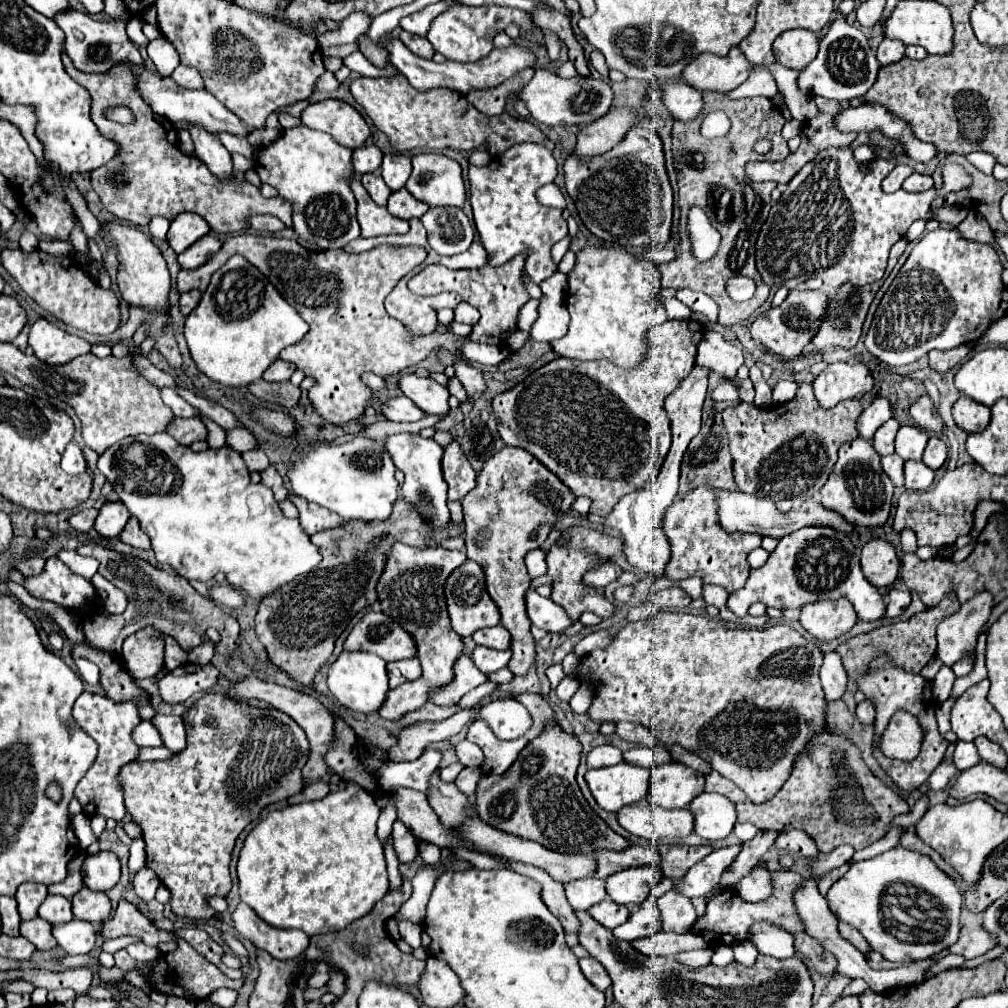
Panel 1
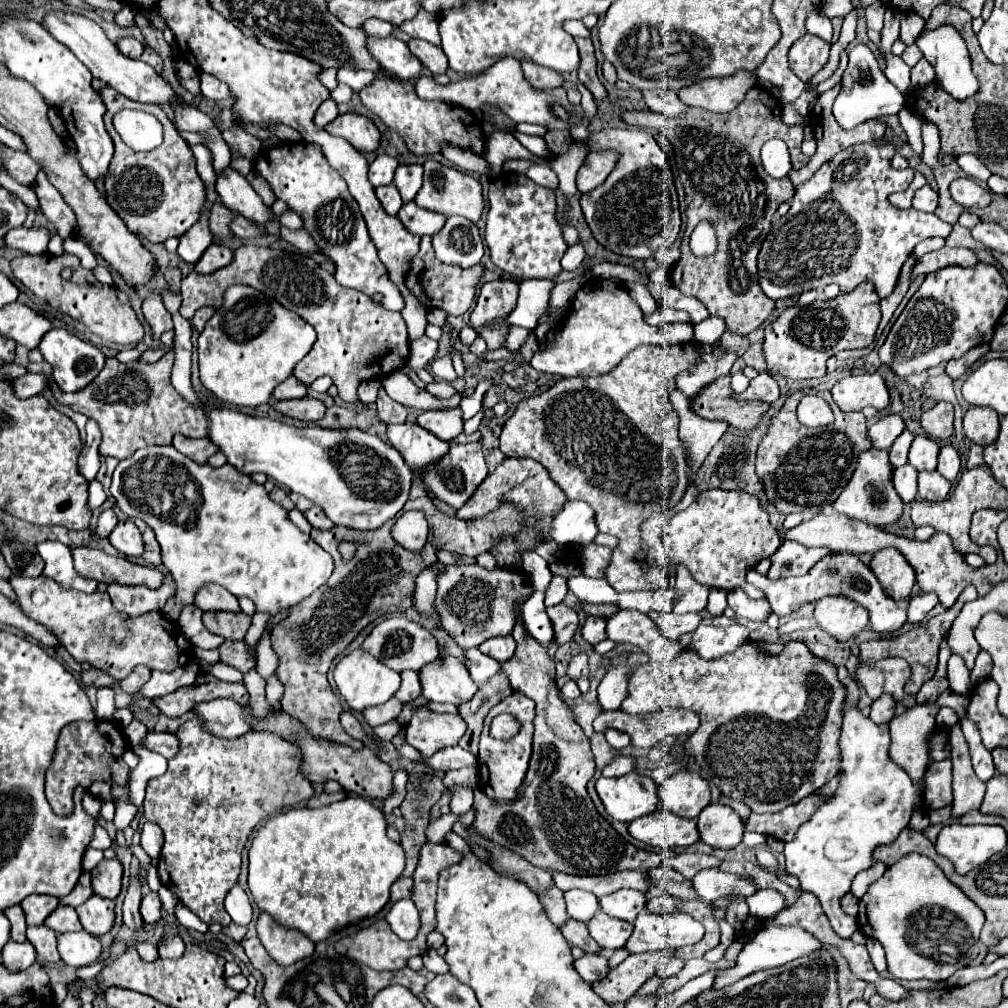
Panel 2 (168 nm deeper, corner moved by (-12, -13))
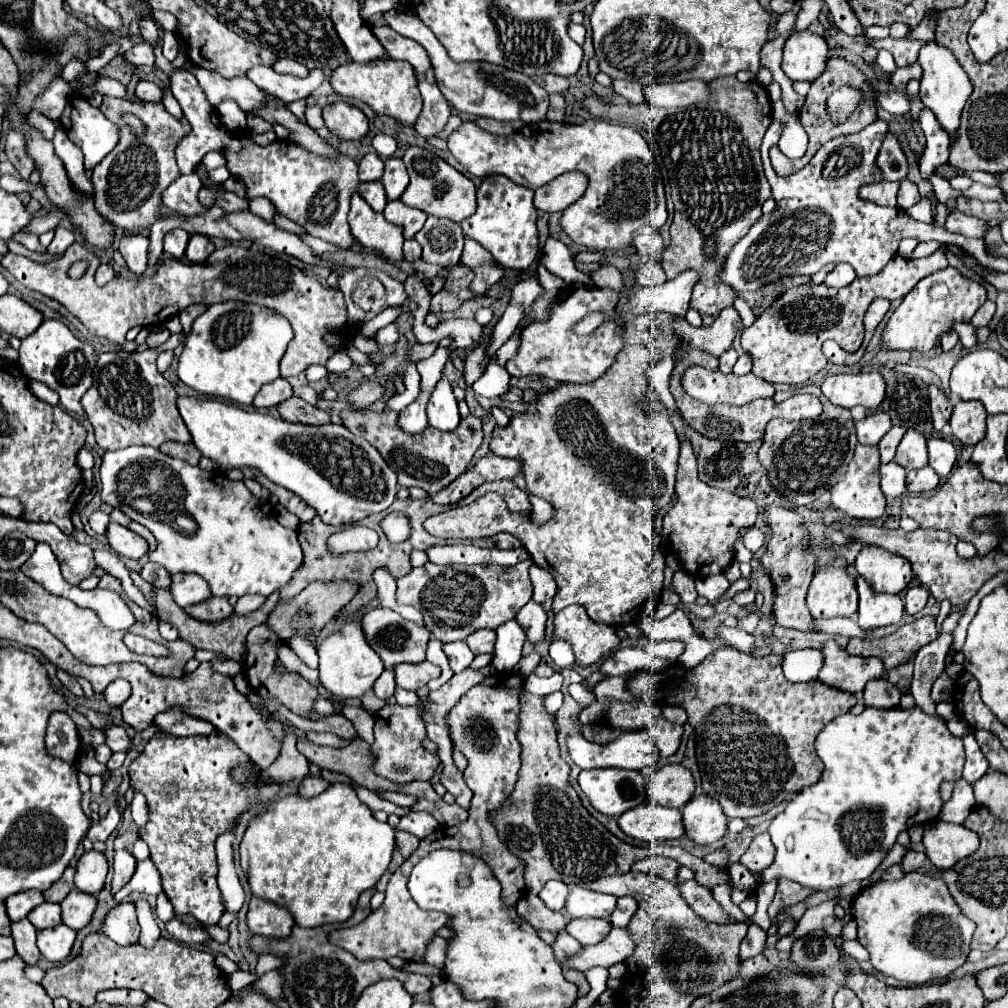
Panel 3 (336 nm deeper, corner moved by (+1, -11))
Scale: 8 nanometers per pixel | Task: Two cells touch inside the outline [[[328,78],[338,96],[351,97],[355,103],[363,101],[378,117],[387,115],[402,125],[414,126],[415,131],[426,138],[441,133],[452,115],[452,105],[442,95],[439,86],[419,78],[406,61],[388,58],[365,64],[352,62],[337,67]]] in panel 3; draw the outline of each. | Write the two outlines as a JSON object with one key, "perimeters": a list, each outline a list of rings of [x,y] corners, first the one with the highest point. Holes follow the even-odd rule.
{"perimeters":[[[[388,58],[365,64],[352,62],[337,67],[328,78],[338,96],[343,96],[344,99],[351,97],[351,101],[355,103],[363,101],[378,117],[387,115],[408,126],[414,126],[417,118],[420,118],[423,103],[418,88],[419,77],[413,66],[406,61]]],[[[419,78],[418,88],[423,109],[420,118],[417,118],[416,123],[414,123],[414,128],[419,135],[430,138],[443,131],[443,127],[452,115],[452,105],[442,95],[436,83],[431,83],[425,78]]]]}

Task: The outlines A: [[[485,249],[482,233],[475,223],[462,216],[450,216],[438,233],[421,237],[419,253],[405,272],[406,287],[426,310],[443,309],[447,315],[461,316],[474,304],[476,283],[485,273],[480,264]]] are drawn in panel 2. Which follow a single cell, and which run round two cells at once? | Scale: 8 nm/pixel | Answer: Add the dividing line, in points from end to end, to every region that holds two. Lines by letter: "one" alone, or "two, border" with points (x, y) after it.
A: two, border (431, 236), (434, 255), (442, 262), (461, 268), (479, 264)

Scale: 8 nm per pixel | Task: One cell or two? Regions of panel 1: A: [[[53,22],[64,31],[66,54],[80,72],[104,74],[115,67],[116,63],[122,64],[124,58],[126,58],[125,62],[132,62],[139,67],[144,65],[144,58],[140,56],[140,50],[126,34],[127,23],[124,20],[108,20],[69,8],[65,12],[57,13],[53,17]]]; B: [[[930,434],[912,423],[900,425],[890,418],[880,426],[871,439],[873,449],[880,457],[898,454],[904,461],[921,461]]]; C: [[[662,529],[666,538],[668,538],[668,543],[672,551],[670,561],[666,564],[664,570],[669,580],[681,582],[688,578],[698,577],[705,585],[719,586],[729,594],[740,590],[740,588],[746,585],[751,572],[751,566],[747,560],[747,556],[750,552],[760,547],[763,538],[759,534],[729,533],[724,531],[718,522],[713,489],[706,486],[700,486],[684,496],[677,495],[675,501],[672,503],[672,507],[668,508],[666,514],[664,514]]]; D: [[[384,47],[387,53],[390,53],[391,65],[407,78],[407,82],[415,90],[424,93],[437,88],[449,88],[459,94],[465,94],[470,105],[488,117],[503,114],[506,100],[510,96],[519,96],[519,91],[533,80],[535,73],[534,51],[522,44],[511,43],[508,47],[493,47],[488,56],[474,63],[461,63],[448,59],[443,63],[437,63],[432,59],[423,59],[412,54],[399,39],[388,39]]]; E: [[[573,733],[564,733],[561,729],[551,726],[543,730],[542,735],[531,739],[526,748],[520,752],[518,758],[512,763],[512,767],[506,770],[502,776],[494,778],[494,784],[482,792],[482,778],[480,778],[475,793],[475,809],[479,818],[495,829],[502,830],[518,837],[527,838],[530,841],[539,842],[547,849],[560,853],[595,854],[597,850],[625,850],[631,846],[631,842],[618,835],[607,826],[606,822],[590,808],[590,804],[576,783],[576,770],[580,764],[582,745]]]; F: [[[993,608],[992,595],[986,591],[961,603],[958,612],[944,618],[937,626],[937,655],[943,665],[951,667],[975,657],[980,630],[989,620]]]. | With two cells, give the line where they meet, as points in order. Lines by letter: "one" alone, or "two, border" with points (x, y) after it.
A: one
B: two, border (901, 425), (895, 433), (895, 452)
C: one
D: two, border (532, 68), (526, 67), (493, 87), (474, 89), (465, 95)
E: one
F: one

